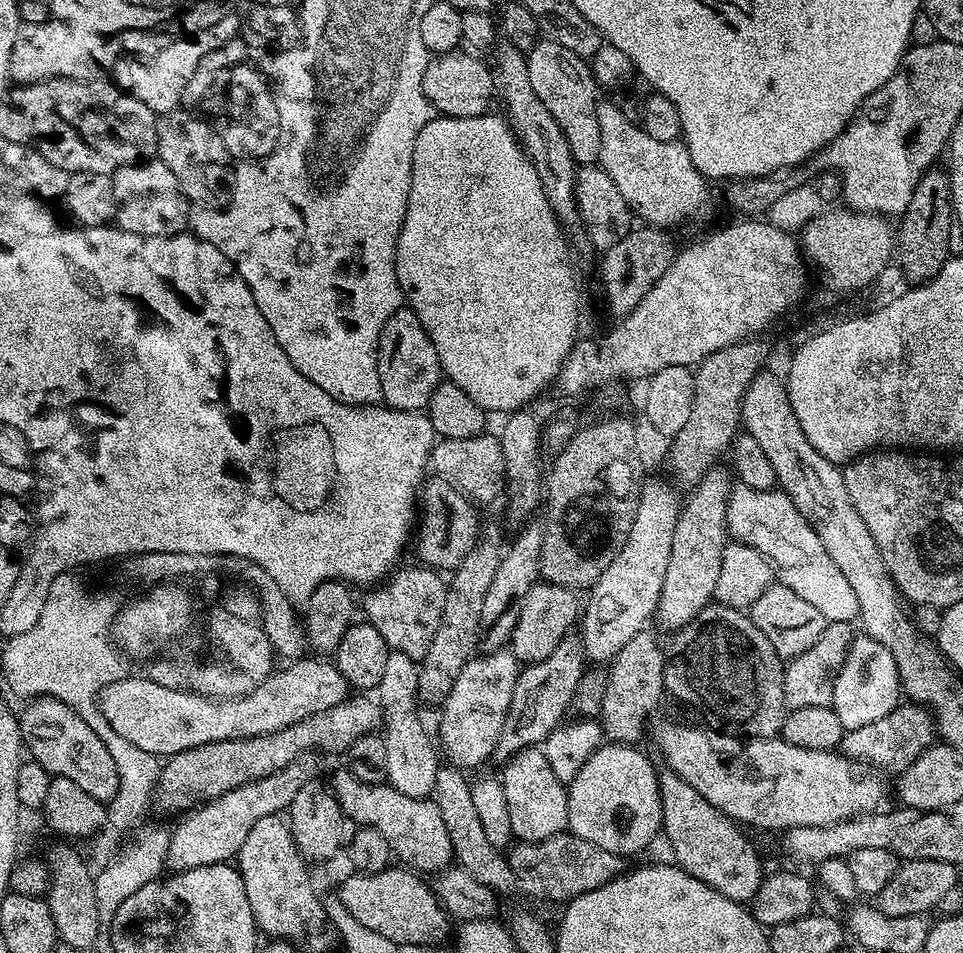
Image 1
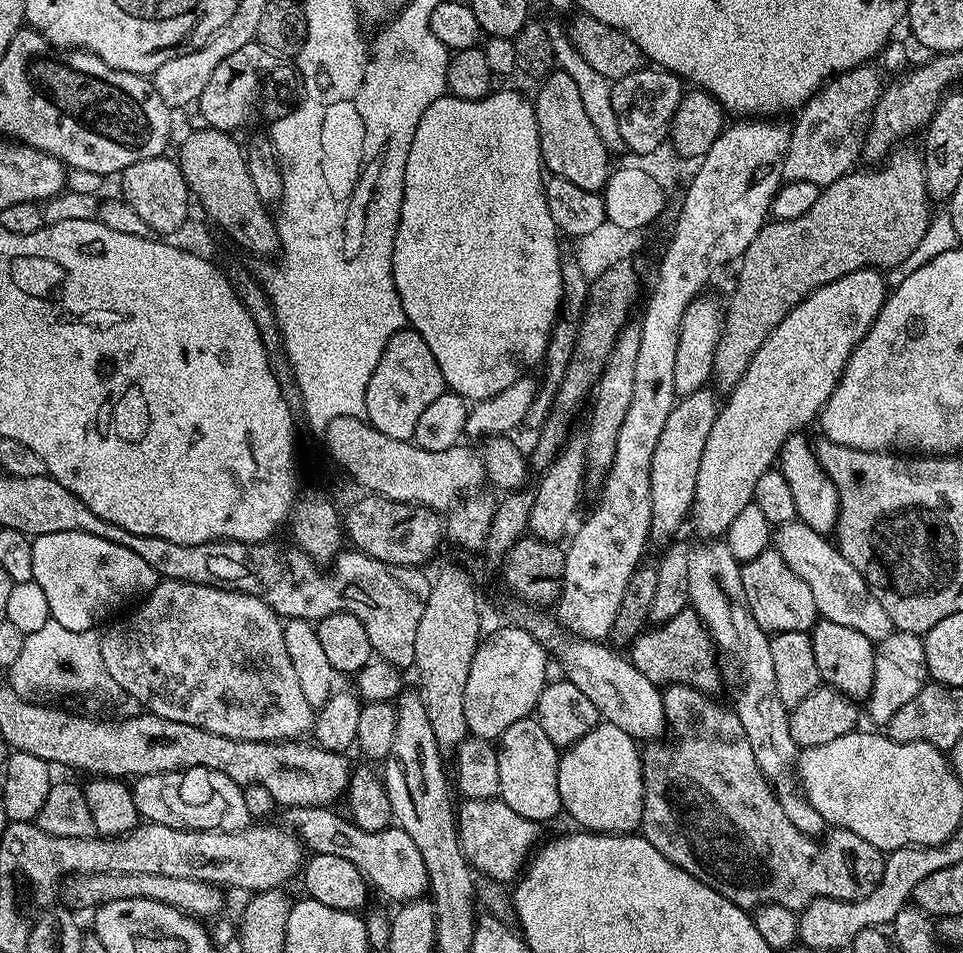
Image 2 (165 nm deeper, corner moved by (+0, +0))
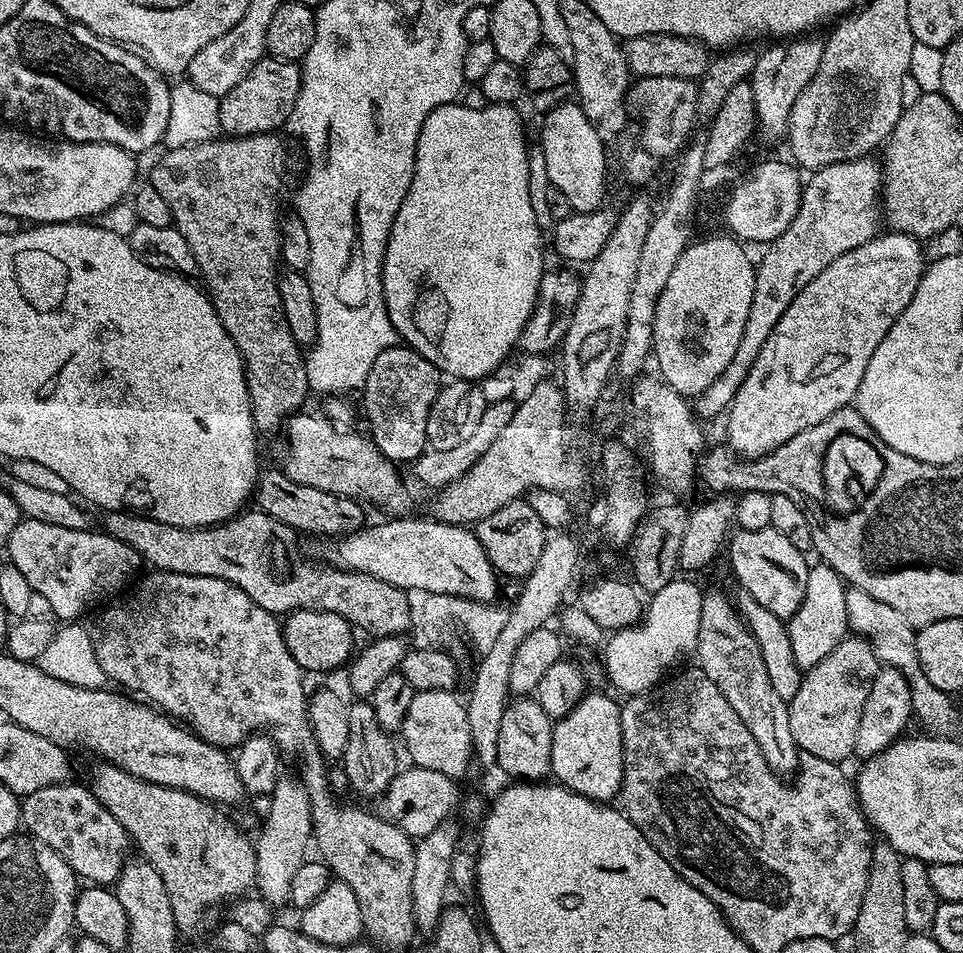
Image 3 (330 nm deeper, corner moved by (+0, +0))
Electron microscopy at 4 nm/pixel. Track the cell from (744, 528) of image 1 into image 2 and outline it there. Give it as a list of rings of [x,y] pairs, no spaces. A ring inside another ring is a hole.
[[[797,518],[775,529],[774,547],[778,554],[782,554],[782,558],[786,558],[786,566],[790,566],[790,570],[794,570],[794,574],[798,574],[806,586],[810,586],[816,611],[823,619],[838,622],[838,626],[850,626],[850,630],[866,634],[866,638],[873,642],[885,640],[894,630],[890,614],[882,610],[882,602],[874,598],[862,574],[858,574],[858,570],[846,562],[839,547],[827,535],[810,530],[810,526]]]

